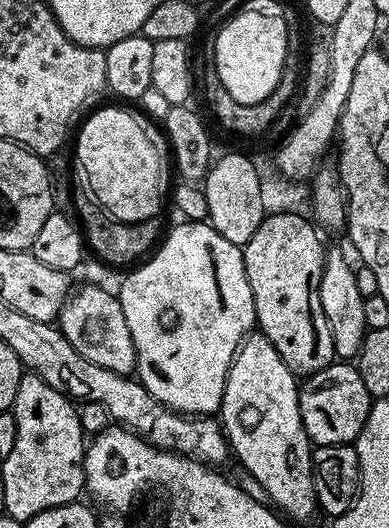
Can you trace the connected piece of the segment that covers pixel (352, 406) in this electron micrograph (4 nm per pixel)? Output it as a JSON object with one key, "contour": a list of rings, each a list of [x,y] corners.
{"contour":[[[334,363],[323,367],[304,378],[299,385],[299,411],[303,427],[314,446],[356,442],[367,423],[370,404],[367,386],[353,363]]]}

